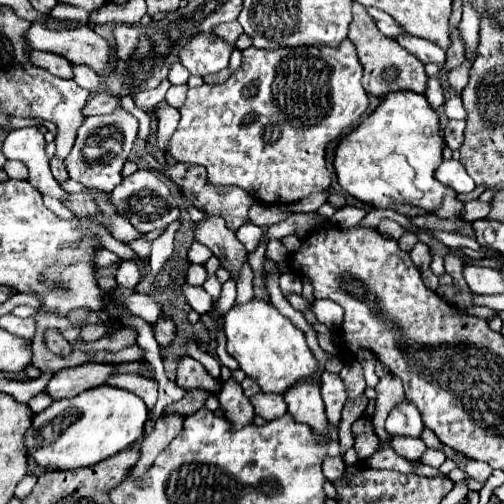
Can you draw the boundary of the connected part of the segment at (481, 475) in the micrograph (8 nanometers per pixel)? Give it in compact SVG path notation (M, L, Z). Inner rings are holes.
M471 460L467 464L467 474L473 480L477 480L477 482L485 482L491 476L491 472L493 472L493 468L487 462L475 462L475 460Z

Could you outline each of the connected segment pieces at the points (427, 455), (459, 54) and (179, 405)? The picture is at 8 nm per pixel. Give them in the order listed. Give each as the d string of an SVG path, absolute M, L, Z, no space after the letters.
M427 448L421 457L421 461L435 468L438 468L438 466L443 464L445 460L446 456L443 451L433 450L432 448Z
M453 30L453 34L451 34L451 48L447 50L445 70L447 70L447 72L451 72L451 70L459 68L459 66L463 64L463 60L465 60L465 56L463 56L463 42L461 42L461 38L459 38L457 30Z
M187 390L187 394L185 394L185 398L183 400L179 400L179 402L175 402L175 404L169 404L167 408L165 408L165 412L175 412L175 414L181 414L181 416L189 416L189 414L193 414L195 410L199 410L199 408L203 408L205 406L205 400L209 398L211 394L205 394L205 390Z

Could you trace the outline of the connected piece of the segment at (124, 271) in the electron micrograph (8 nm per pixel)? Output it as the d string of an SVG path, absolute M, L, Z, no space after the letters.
M123 260L115 278L117 278L117 284L121 288L135 288L137 280L139 280L139 268L137 268L137 264L133 260Z

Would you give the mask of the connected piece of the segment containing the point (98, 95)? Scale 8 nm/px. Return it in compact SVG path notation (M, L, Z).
M95 92L89 100L89 104L83 108L83 114L85 116L107 114L107 112L113 112L117 106L121 106L119 98L113 98L111 94L105 94L105 92Z

